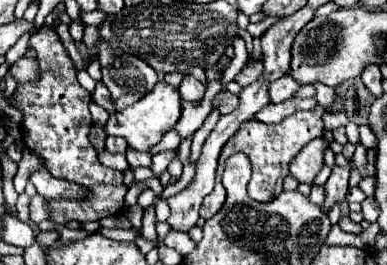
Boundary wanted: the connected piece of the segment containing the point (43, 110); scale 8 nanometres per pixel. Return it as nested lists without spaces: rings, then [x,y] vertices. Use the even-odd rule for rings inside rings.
[[[44,25],[30,37],[30,47],[38,51],[38,63],[40,63],[40,81],[36,85],[24,85],[16,93],[16,107],[24,111],[22,121],[22,135],[26,147],[36,153],[48,167],[48,171],[54,177],[80,183],[88,187],[90,195],[86,199],[48,199],[50,205],[50,219],[56,223],[66,223],[70,219],[86,223],[86,221],[98,221],[108,215],[116,215],[124,207],[124,195],[126,187],[122,183],[122,173],[104,167],[98,161],[98,155],[94,147],[88,141],[90,131],[90,93],[78,83],[76,79],[76,65],[72,57],[68,55],[66,47],[62,45],[56,29],[52,25]]]

